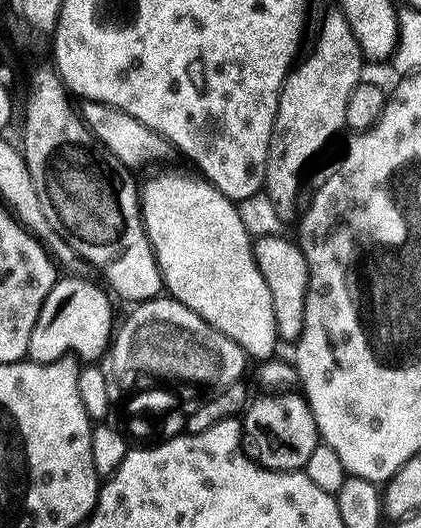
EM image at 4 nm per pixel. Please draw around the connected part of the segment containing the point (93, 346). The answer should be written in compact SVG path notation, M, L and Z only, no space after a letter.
M82 276L59 277L32 332L29 361L47 366L62 358L77 356L83 363L94 364L111 349L116 333L114 306L110 303L111 295L101 285L93 286L86 281L90 280Z

